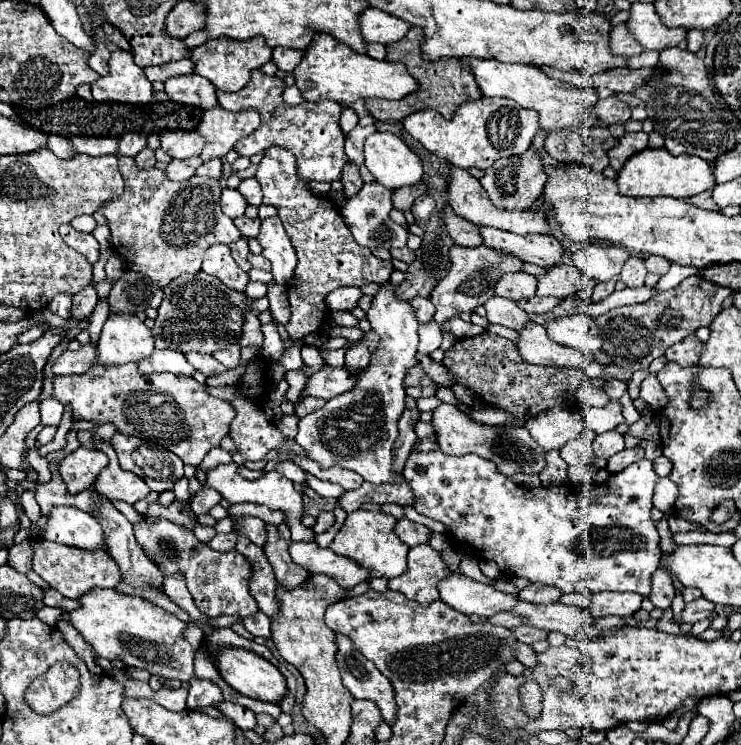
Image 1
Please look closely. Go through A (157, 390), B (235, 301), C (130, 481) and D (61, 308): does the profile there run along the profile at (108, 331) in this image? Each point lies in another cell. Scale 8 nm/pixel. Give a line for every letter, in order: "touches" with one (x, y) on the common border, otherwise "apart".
A: touches (117, 365)
B: touches (153, 338)
C: apart
D: apart

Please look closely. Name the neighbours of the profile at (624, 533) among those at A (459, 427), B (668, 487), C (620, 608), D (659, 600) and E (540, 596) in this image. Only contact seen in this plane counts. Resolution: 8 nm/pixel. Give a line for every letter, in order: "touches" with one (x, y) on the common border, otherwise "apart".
A: touches (477, 455)
B: touches (653, 491)
C: touches (617, 590)
D: touches (651, 582)
E: touches (548, 585)

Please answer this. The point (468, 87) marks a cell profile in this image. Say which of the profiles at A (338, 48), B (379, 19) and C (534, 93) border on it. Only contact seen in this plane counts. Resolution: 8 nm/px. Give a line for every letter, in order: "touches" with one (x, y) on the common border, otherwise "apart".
A: touches (408, 93)
B: touches (399, 38)
C: touches (473, 75)

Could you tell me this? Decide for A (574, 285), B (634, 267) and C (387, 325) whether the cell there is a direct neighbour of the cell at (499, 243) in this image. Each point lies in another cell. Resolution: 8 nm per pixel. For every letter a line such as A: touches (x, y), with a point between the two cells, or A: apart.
A: touches (553, 265)
B: apart
C: apart

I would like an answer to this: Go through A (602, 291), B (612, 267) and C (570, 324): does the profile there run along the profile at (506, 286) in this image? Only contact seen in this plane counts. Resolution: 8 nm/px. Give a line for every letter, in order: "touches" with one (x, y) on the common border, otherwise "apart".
A: apart
B: apart
C: apart

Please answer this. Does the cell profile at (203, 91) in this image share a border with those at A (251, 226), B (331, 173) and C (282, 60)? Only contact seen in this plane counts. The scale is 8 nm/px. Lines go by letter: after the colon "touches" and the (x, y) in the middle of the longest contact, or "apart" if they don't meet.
A: apart
B: touches (217, 97)
C: apart

